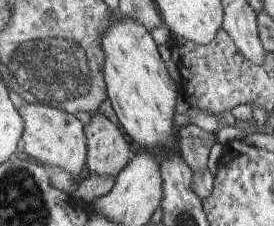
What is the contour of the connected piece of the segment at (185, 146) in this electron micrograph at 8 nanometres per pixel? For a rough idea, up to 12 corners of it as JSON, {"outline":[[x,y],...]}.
{"outline":[[179,127],[177,147],[193,171],[209,163],[215,133]]}

